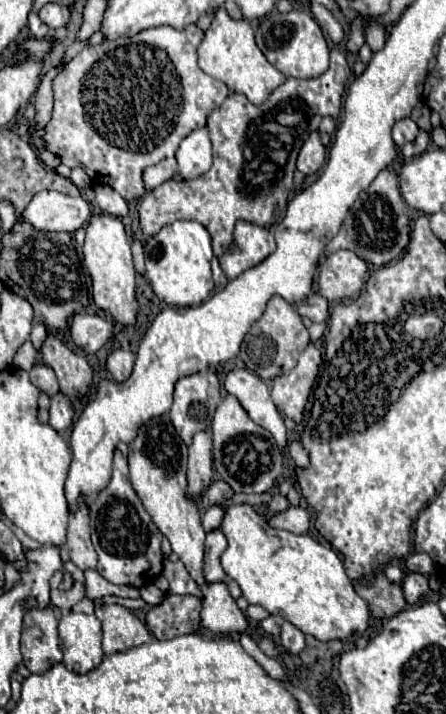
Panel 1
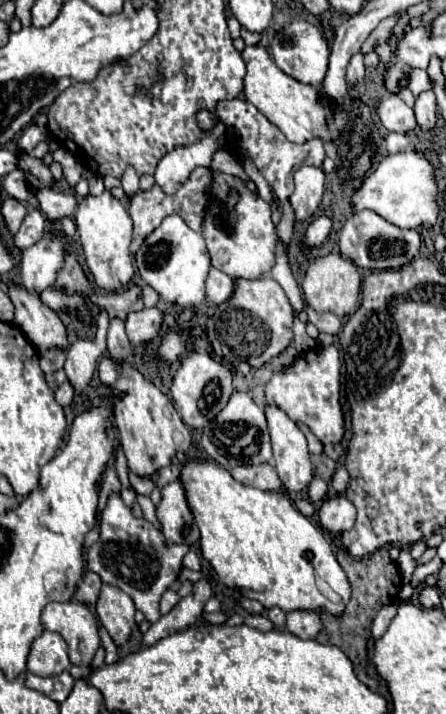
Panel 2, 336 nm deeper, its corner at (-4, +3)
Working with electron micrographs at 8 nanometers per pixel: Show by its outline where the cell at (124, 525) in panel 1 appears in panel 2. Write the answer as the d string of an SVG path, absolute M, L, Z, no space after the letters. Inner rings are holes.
M114 492L108 498L108 504L100 516L100 540L88 550L86 564L88 570L100 574L102 582L126 592L134 600L136 608L144 612L146 620L156 622L160 618L160 598L168 590L168 586L178 578L182 558L188 552L188 546L168 546L160 530L152 528L144 520L140 520L140 524L142 532L136 532L130 508L122 502L120 494Z

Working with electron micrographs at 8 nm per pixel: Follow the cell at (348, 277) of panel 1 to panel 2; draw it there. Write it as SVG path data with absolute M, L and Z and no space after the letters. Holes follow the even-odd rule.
M326 254L316 258L302 282L302 290L306 296L306 302L316 312L334 312L338 316L348 316L356 310L358 298L360 298L360 274L352 260L344 258L342 254Z

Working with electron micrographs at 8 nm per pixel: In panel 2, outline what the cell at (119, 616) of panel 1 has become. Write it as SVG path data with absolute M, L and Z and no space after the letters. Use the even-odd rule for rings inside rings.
M102 584L100 598L96 602L96 614L98 620L104 624L108 634L112 636L116 646L122 646L128 642L132 630L136 628L134 622L134 602L128 594L124 594L120 588Z

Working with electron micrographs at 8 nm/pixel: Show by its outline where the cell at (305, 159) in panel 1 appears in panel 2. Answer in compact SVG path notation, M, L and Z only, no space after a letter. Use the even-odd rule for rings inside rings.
M302 166L296 170L294 182L296 182L296 188L290 196L290 202L294 206L296 218L308 220L316 212L322 200L324 182L326 182L324 172L322 168L316 168L316 166Z

